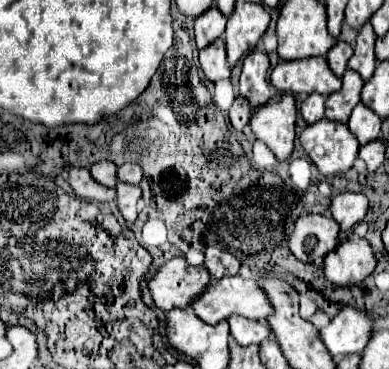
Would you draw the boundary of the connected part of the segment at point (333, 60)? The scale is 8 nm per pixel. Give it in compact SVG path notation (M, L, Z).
M336 42L336 44L332 46L332 50L326 54L328 64L330 64L330 70L332 70L338 78L342 78L342 74L346 72L346 62L350 60L352 54L354 54L354 50L352 50L352 46L346 44L346 42Z

